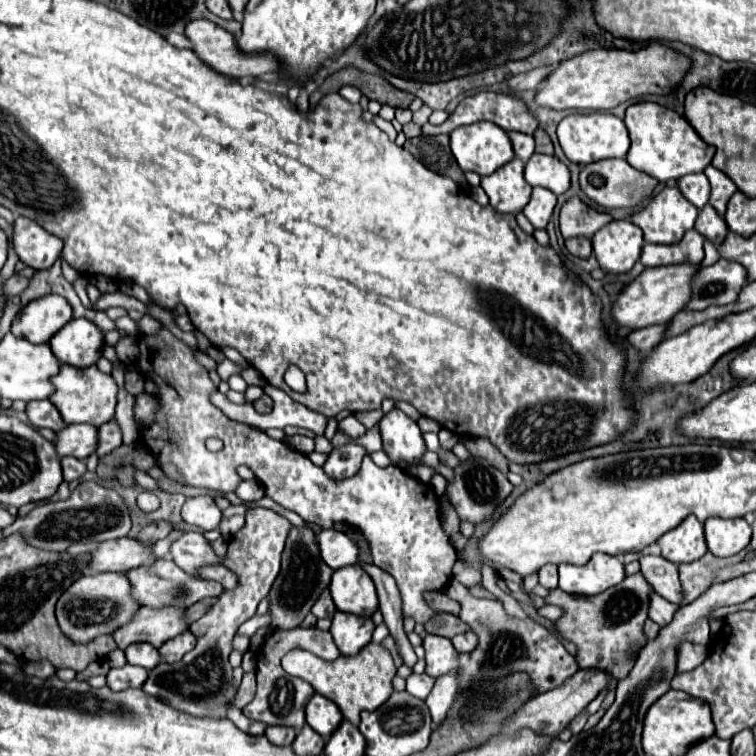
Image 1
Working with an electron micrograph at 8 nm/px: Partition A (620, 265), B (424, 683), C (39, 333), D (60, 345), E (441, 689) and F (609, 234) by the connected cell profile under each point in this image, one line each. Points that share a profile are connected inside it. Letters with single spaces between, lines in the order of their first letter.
A F
B
C
D
E

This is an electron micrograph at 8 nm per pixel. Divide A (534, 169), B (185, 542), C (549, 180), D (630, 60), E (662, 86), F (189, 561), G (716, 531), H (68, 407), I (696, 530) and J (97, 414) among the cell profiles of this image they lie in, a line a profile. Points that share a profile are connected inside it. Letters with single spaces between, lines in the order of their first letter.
A C
B F
D E
G
H J
I

